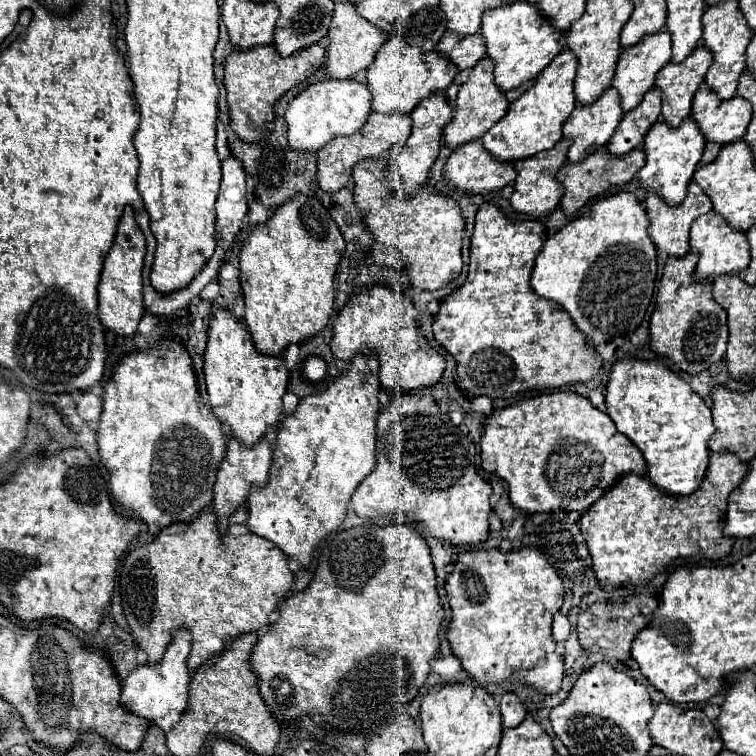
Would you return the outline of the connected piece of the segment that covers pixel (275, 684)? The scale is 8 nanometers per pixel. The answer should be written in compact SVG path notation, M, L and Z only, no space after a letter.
M394 524L394 526L358 526L346 532L336 532L332 534L320 550L320 558L318 558L318 568L314 574L314 580L310 582L310 586L290 598L286 598L280 606L280 618L268 628L268 632L264 632L258 638L258 644L252 652L252 670L258 676L258 688L262 694L262 700L266 702L268 710L272 712L272 716L278 722L288 722L292 718L302 718L302 716L312 716L312 712L318 712L322 716L324 722L328 722L330 726L338 728L340 732L348 732L348 734L358 734L358 732L366 732L366 744L370 742L370 734L374 732L374 728L382 728L384 724L390 722L392 716L398 716L404 712L404 708L416 698L418 690L426 684L428 674L432 670L430 662L432 658L436 658L438 650L440 650L440 624L444 622L444 608L440 604L440 596L436 592L436 576L434 576L434 566L430 560L430 548L426 546L424 538L412 528L412 526L402 526L402 524Z

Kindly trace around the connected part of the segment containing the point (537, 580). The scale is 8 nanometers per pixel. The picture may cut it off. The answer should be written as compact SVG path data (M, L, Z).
M520 548L520 550L512 550L508 554L502 554L500 550L466 550L466 552L460 552L458 562L454 564L454 570L450 572L450 576L446 580L446 592L448 592L448 600L450 600L450 608L452 608L452 622L450 622L450 628L448 628L450 648L452 648L454 656L460 660L462 668L478 684L500 686L504 682L522 682L522 684L528 684L542 694L556 694L560 690L560 684L562 684L562 678L564 678L564 660L562 660L562 656L556 654L556 642L552 638L552 618L564 604L564 586L562 586L562 580L558 578L558 574L556 574L556 570L546 562L546 558L542 554L538 554L538 550Z

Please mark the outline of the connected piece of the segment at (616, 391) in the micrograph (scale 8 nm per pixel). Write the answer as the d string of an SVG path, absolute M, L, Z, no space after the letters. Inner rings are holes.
M626 358L616 362L606 384L606 408L616 428L644 454L648 478L672 496L698 490L708 468L708 438L714 434L712 414L704 400L660 362Z

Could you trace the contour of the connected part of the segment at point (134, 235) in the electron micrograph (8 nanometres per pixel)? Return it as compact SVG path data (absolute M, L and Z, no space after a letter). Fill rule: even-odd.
M132 208L124 210L124 216L120 220L114 246L110 248L104 270L98 286L98 318L102 326L108 332L114 332L116 336L130 338L134 336L140 318L144 316L144 302L142 302L142 266L144 266L144 254L146 254L146 240L142 230L138 228Z

